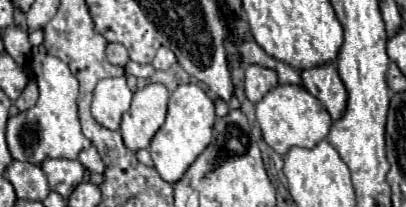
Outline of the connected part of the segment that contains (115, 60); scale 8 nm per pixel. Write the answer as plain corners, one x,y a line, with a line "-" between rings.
108,43
106,55
108,55
108,61
112,65
120,65
120,67
124,67
128,63
128,59
130,59
126,47
124,45
118,45
118,43

